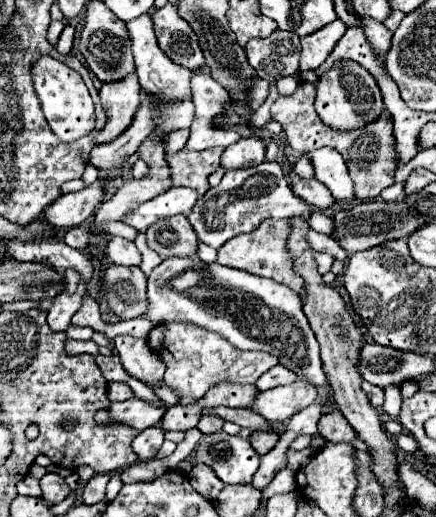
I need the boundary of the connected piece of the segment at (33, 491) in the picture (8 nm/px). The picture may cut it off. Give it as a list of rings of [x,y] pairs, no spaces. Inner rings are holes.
[[[29,474],[17,484],[17,492],[19,492],[19,494],[25,494],[25,496],[43,498],[43,492],[41,492],[41,488],[39,488],[39,480],[37,480],[37,478],[31,478]]]

